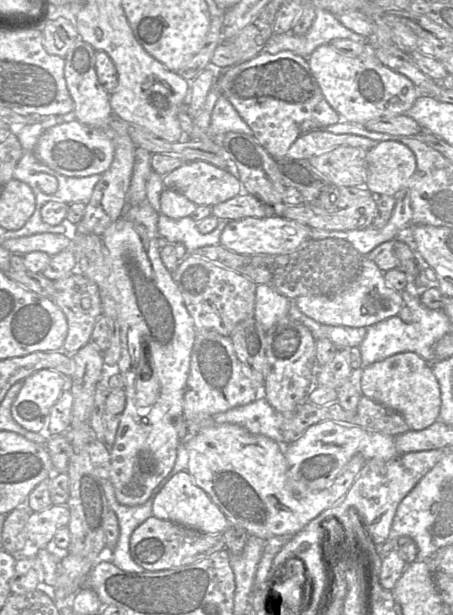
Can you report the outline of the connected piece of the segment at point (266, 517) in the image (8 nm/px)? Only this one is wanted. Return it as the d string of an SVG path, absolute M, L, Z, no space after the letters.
M223 423L200 430L187 443L182 444L189 454L186 471L192 476L197 486L210 497L230 522L243 528L249 535L263 540L280 535L292 536L324 510L342 501L367 462L362 455L356 454L328 487L306 496L295 496L290 489L288 465L283 446L267 436L251 433L237 424Z

